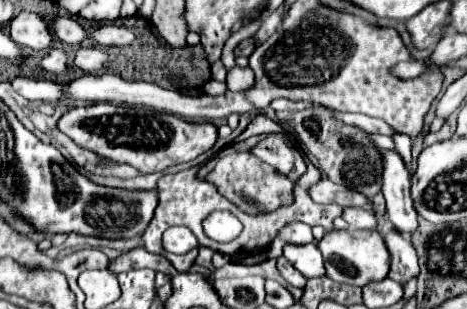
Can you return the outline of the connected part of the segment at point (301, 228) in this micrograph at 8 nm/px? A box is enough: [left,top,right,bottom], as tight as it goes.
[269,223,313,259]

